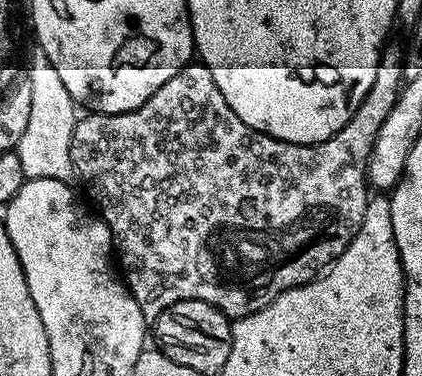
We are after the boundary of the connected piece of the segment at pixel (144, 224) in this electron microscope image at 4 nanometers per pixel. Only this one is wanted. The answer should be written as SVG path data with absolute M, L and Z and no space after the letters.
M387 48L376 67L376 77L372 79L372 87L355 111L354 118L343 129L336 131L336 135L315 145L288 143L245 125L240 115L236 115L236 111L228 107L224 95L220 95L220 87L216 87L216 79L212 79L210 68L201 63L191 63L176 71L176 75L172 75L172 79L168 79L164 87L160 87L144 104L132 111L127 113L90 111L85 114L87 117L79 116L74 122L70 148L74 171L79 178L82 176L83 183L87 185L86 193L94 200L93 208L97 216L101 217L102 222L110 229L116 250L116 261L120 266L124 284L129 289L130 295L136 299L136 303L140 303L140 311L146 322L157 321L165 309L181 301L203 301L215 305L225 317L231 319L247 317L275 301L284 291L294 289L298 285L307 285L323 270L333 265L335 259L346 250L348 243L352 243L364 219L364 207L368 200L366 164L369 163L374 150L374 140L380 131L380 123L384 123L392 107L396 107L398 92L401 91L403 84L403 54L399 50L397 53L396 50Z

